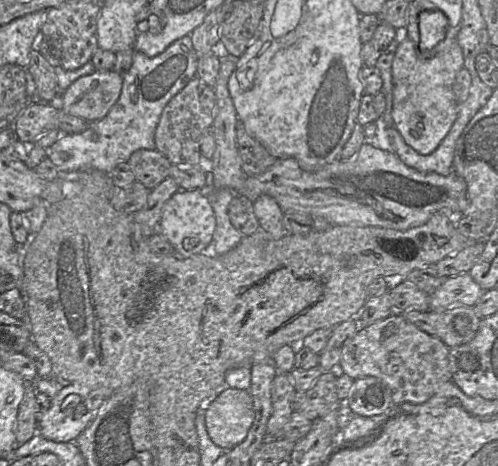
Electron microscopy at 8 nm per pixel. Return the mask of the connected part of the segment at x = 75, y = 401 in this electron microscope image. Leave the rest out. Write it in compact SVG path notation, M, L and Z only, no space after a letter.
M78 382L65 385L37 422L37 433L55 442L74 442L93 420L94 412L105 398L95 395L91 402L91 391Z

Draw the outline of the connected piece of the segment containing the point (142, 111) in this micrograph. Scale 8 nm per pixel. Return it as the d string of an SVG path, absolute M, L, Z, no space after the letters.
M190 35L176 40L155 57L148 57L141 52L134 53L132 66L123 77L120 97L109 113L99 121L90 122L83 132L62 134L52 146L45 148L46 157L56 165L58 175L83 169L95 169L109 174L117 165L127 163L135 151L155 150L155 131L165 106L197 75L197 67L198 58Z

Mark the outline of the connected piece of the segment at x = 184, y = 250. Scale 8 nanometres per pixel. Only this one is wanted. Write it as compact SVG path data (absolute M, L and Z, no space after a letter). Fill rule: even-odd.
M180 189L165 203L158 225L158 233L171 243L174 254L184 258L208 252L215 229L214 210L205 190Z

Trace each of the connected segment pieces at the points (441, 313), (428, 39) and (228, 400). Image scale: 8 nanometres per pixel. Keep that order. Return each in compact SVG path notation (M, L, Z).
M454 306L433 311L407 311L402 315L422 331L439 338L449 348L471 341L481 322L470 306Z
M425 10L418 15L420 52L429 52L446 37L449 20L441 10Z
M224 387L213 399L206 403L205 425L210 439L215 445L230 450L245 440L254 421L253 399L248 390Z

